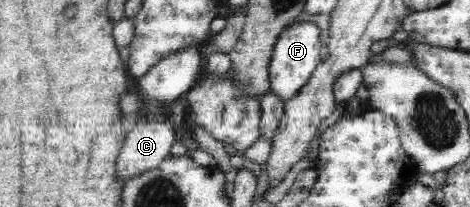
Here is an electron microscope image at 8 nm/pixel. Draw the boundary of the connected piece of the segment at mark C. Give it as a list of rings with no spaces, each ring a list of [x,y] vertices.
[[[157,122],[157,124],[133,126],[133,129],[127,132],[118,159],[115,160],[117,180],[125,184],[132,177],[138,177],[140,173],[156,169],[169,156],[169,149],[174,142],[176,141],[172,124]]]

